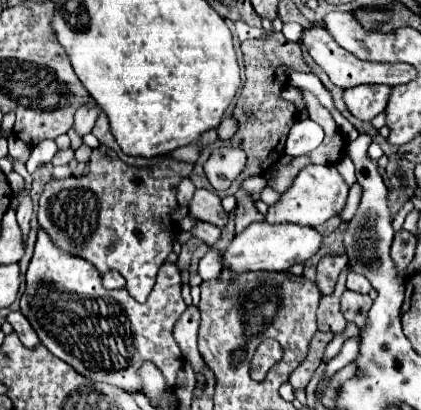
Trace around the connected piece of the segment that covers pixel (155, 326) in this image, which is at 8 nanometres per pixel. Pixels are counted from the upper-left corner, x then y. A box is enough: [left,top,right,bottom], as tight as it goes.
[19,227,187,391]

